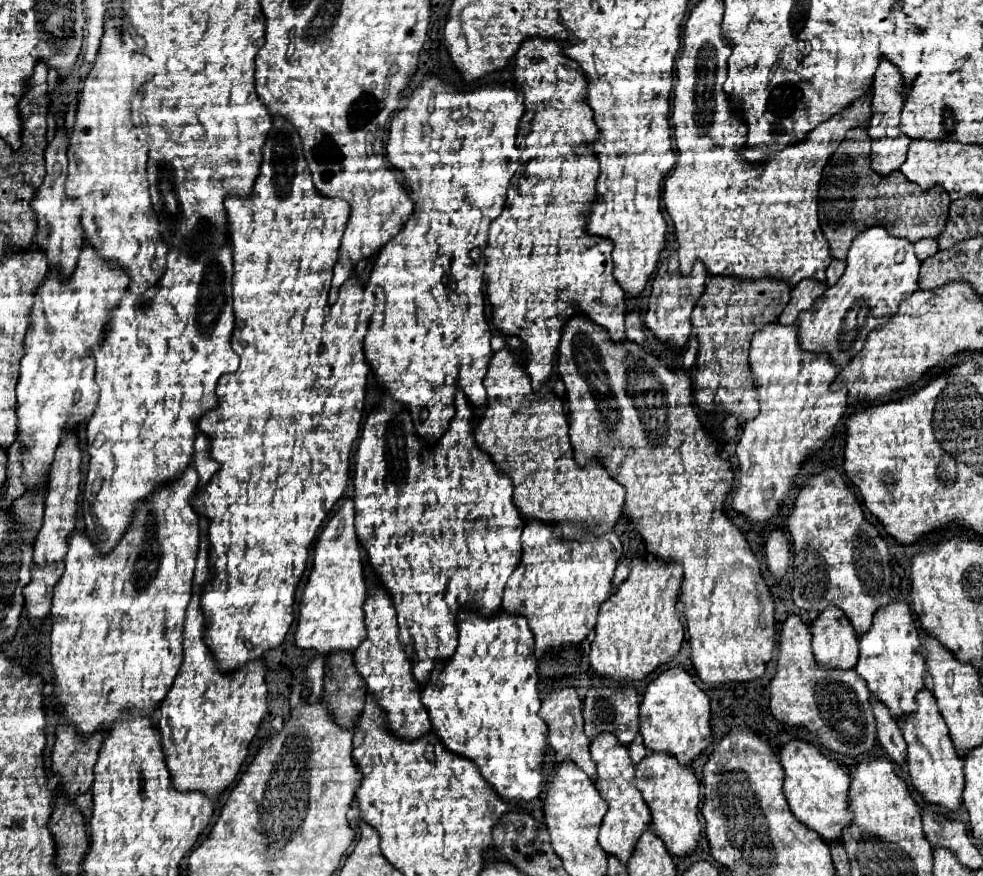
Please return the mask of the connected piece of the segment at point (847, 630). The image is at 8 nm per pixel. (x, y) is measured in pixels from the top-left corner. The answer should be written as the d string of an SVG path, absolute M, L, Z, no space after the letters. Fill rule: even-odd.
M830 604L812 622L812 650L820 666L852 668L858 654L858 634L846 614Z

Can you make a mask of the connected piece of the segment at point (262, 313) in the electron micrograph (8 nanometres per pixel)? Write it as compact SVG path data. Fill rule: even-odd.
M274 114L272 118L272 130L266 138L266 144L262 148L262 166L260 174L254 182L252 194L250 196L238 196L238 194L228 194L224 200L224 208L228 214L228 232L230 232L230 242L232 242L232 252L234 252L234 314L236 314L236 326L232 334L232 350L240 356L240 368L232 374L224 374L218 380L216 396L218 396L218 406L208 410L198 426L204 434L210 438L210 456L220 462L220 470L212 476L208 486L204 490L196 492L196 498L192 500L196 512L204 514L210 520L210 566L214 568L214 580L204 588L204 598L202 600L202 610L206 616L206 644L210 650L214 650L216 662L224 672L230 672L234 668L244 666L250 660L262 658L266 650L280 646L284 642L284 636L294 620L292 614L292 604L294 604L294 592L296 586L302 578L302 572L308 562L308 548L318 536L320 524L326 518L326 514L332 510L336 500L344 494L346 482L348 482L348 466L350 466L350 452L352 444L358 436L360 422L362 422L362 410L364 410L364 392L366 392L366 378L370 372L370 366L364 356L364 334L368 328L368 316L362 308L364 302L364 288L358 280L356 274L352 274L346 284L338 292L338 300L334 304L328 304L328 290L330 290L330 280L332 280L332 268L340 258L340 240L342 232L346 228L348 216L350 216L350 204L344 198L326 198L322 196L316 186L312 184L312 174L308 170L308 162L302 154L302 144L300 144L300 134L296 126L284 118L282 114Z

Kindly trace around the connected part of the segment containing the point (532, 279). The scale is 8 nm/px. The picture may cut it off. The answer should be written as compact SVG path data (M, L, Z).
M540 36L526 38L522 42L514 58L514 74L526 104L518 130L519 162L524 169L512 177L504 212L490 224L488 248L484 252L484 274L488 282L488 296L494 306L494 324L500 332L520 336L524 342L528 352L526 372L532 380L532 388L538 390L552 374L560 330L572 314L582 312L592 322L606 328L612 340L624 340L626 292L614 278L614 242L586 232L586 220L594 204L596 178L600 170L600 162L592 146L598 138L598 128L594 122L594 112L590 110L588 100L584 100L588 94L588 78L576 60L564 54L564 42Z

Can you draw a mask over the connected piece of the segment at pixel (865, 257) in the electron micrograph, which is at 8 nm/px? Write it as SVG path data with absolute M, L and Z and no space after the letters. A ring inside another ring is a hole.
M868 226L852 240L842 278L816 298L810 310L798 314L800 344L804 344L804 350L828 352L836 368L844 368L852 354L860 352L872 326L878 324L878 318L872 316L878 300L886 300L890 310L896 312L904 296L918 288L918 270L920 260L908 238L896 238L884 226Z

